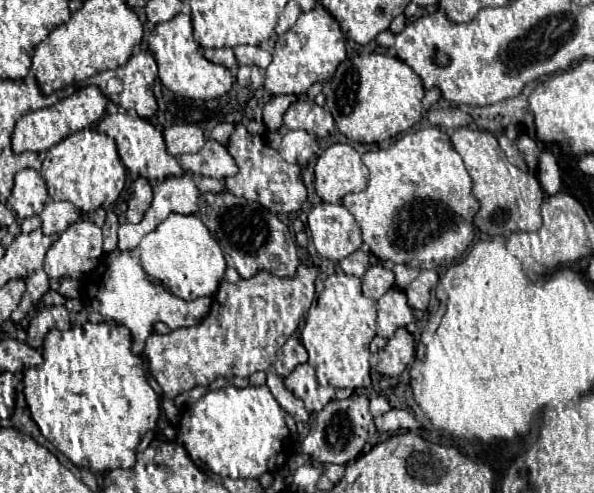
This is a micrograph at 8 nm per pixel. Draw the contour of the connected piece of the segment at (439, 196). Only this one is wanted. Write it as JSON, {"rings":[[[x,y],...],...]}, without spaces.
{"rings":[[[427,127],[413,133],[397,137],[391,147],[369,151],[363,155],[363,163],[369,167],[369,183],[361,193],[351,193],[343,197],[343,205],[351,209],[351,215],[361,227],[363,243],[381,261],[391,259],[393,263],[403,263],[413,269],[435,269],[441,265],[451,265],[459,259],[475,237],[473,217],[479,211],[479,201],[473,195],[473,181],[463,165],[463,159],[451,145],[447,133],[439,127]]]}

